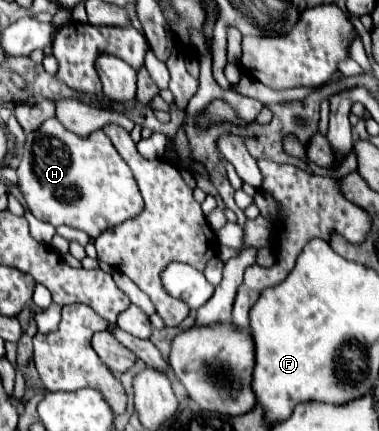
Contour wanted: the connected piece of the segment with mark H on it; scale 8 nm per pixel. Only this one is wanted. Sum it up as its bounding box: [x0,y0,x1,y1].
[16,117,144,237]

